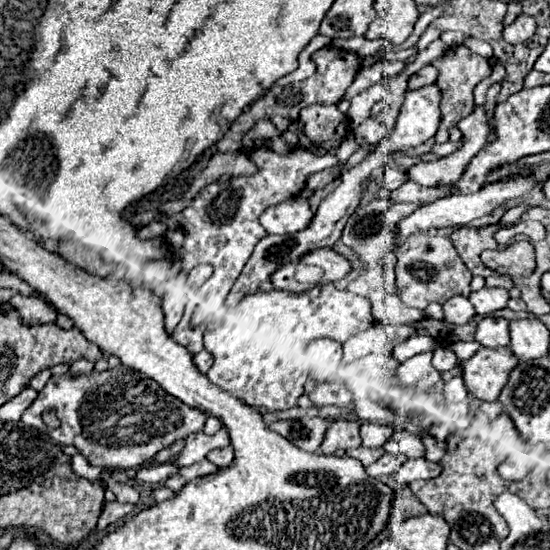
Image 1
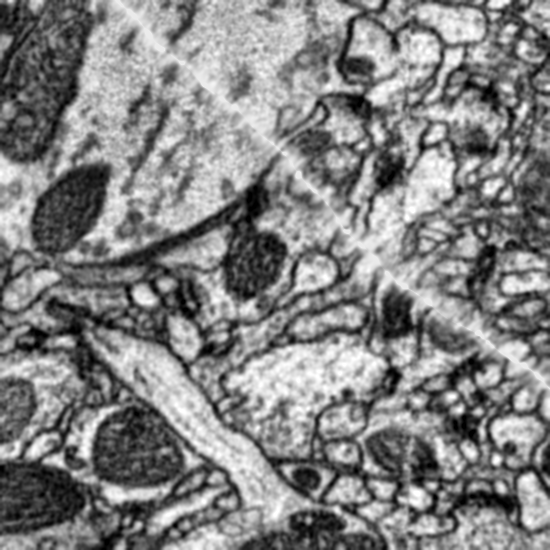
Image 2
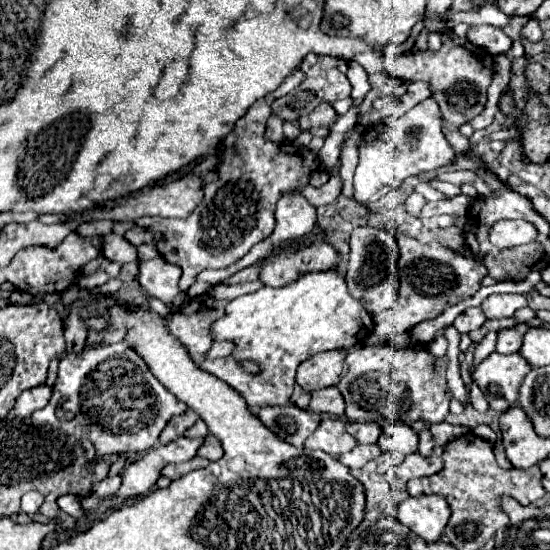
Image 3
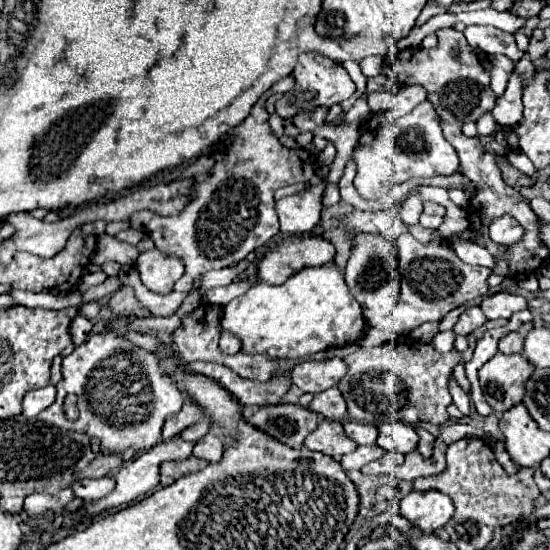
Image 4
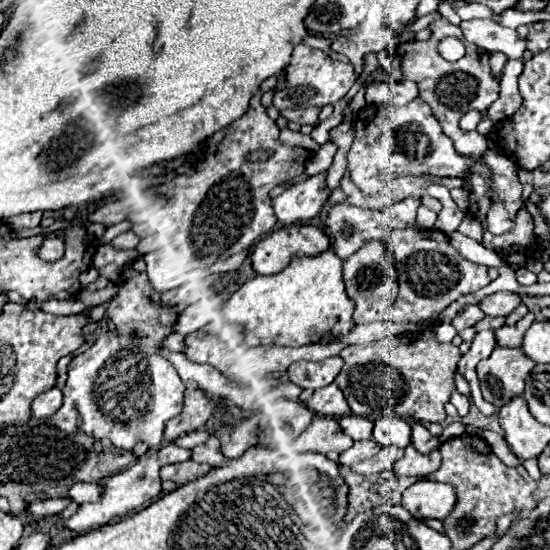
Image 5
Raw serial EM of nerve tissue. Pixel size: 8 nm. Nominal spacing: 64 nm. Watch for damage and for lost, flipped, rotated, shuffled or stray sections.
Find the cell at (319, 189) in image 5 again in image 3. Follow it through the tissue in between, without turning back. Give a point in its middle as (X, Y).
(295, 218)

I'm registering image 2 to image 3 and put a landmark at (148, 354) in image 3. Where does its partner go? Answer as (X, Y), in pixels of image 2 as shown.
(167, 403)

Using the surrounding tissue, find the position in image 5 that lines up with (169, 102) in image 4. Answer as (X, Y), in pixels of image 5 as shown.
(166, 97)

